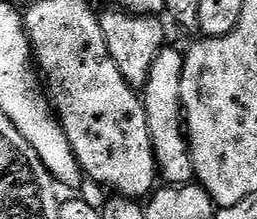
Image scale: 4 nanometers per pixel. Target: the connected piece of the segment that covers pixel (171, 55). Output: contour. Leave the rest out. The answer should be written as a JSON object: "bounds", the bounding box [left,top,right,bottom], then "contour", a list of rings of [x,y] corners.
{"bounds":[141,48,195,186],"contour":[[[164,48],[157,56],[157,60],[153,60],[153,69],[149,72],[149,80],[142,88],[141,97],[145,108],[145,120],[149,120],[149,136],[153,144],[158,177],[169,186],[189,186],[195,182],[195,173],[191,159],[191,145],[187,142],[181,100],[184,51],[171,49]]]}

